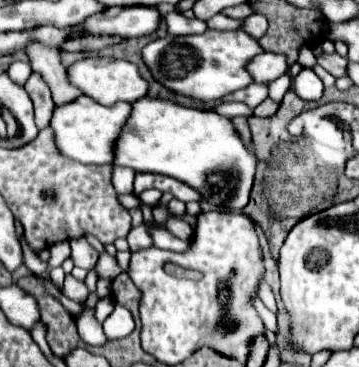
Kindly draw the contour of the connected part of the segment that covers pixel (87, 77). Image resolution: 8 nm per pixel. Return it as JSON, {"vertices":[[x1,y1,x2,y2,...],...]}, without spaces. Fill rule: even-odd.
{"vertices":[[84,58,66,68,66,78,72,86,82,90,86,96,96,100,98,104,114,104,114,102,136,102,138,98,146,96,148,84,138,74,138,68,126,60,118,58]]}

